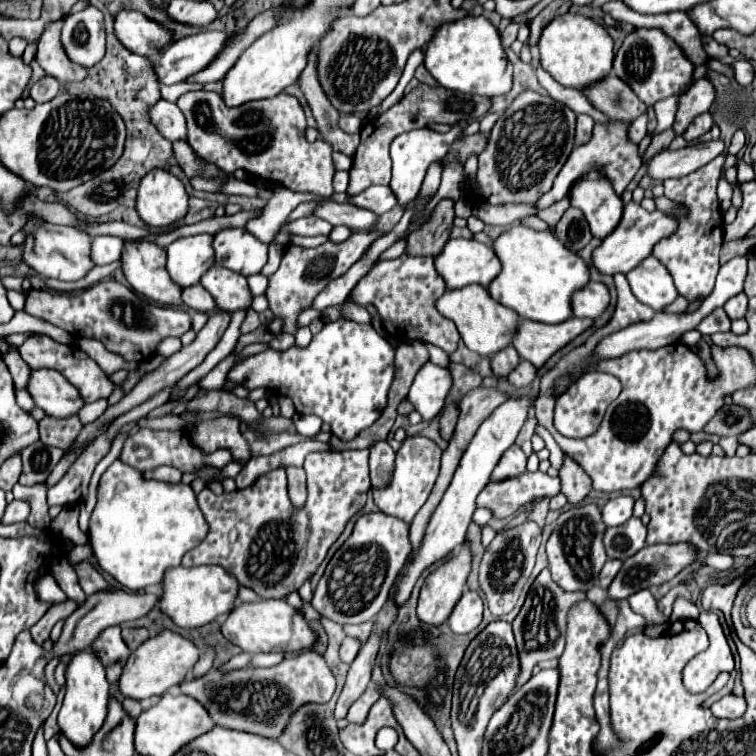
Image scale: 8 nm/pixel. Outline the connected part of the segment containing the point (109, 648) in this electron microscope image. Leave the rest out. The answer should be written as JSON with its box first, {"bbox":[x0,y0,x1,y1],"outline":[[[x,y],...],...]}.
{"bbox":[92,627,130,667],"outline":[[[112,627],[112,629],[102,631],[98,635],[98,639],[92,643],[92,649],[98,653],[104,667],[114,665],[114,663],[122,663],[130,657],[130,649],[122,641],[120,627]]]}

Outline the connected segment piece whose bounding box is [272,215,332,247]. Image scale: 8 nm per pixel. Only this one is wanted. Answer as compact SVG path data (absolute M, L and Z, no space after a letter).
M314 215L312 217L302 217L302 219L296 219L296 221L284 223L278 229L278 233L276 233L276 237L274 237L272 243L286 247L290 243L292 235L310 237L310 235L328 235L330 231L332 231L332 225L326 223L326 221L322 221L320 217L314 217Z

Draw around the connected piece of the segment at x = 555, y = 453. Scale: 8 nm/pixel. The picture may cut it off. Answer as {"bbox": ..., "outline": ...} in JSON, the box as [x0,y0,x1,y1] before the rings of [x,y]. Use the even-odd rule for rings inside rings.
{"bbox":[536,425,562,469],"outline":[[[536,425],[536,435],[540,435],[540,437],[544,439],[546,447],[550,449],[550,463],[552,463],[552,467],[554,467],[554,469],[560,469],[560,465],[562,465],[562,449],[560,449],[558,443],[554,441],[554,437],[552,437],[542,425]]]}

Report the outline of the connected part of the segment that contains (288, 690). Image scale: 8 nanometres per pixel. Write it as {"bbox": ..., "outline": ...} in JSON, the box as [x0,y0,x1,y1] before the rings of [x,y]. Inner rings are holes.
{"bbox":[180,651,334,739],"outline":[[[302,651],[268,669],[246,667],[230,673],[218,673],[212,669],[200,679],[182,683],[180,691],[184,695],[196,697],[208,709],[216,725],[276,739],[278,733],[282,733],[286,727],[290,713],[298,709],[298,705],[304,705],[306,701],[326,703],[330,701],[334,687],[334,675],[330,673],[322,655],[316,651]]]}

